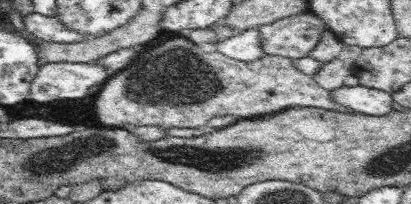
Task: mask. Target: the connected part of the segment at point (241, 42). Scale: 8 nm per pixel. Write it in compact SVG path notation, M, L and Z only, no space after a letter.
M258 27L234 34L221 42L214 41L217 51L227 59L238 61L256 61L264 57L262 47L259 47Z

